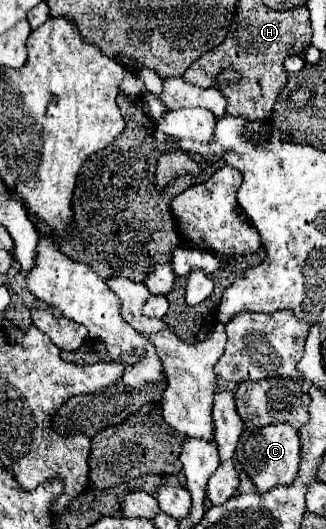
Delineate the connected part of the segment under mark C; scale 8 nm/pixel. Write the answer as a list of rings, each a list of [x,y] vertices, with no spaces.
[[[268,425],[264,429],[244,429],[236,447],[236,457],[258,493],[268,493],[278,485],[290,485],[298,473],[300,439],[290,425]]]

